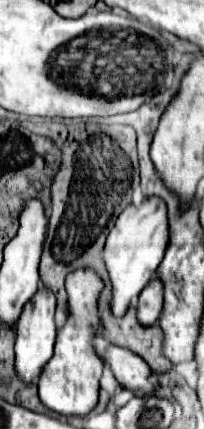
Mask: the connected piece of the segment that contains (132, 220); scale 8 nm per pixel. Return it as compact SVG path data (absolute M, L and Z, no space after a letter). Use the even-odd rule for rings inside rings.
M144 198L138 206L128 204L116 218L116 224L110 230L104 248L104 262L114 286L112 312L114 316L122 316L128 304L132 304L134 298L138 298L138 294L142 292L138 300L138 320L142 326L154 326L162 312L162 282L158 282L158 276L154 274L158 264L162 262L162 254L166 252L166 242L170 240L166 214L168 208L162 198Z

